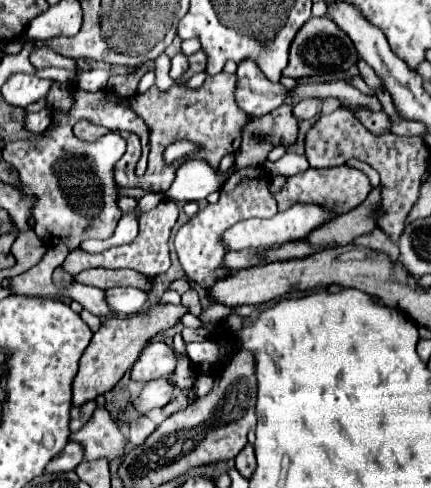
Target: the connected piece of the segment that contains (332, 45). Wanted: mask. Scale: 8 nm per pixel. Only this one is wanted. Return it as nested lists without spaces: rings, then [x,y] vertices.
[[[327,16],[309,18],[303,28],[297,32],[291,50],[289,50],[289,66],[283,70],[283,76],[289,78],[307,78],[327,72],[345,72],[355,66],[359,60],[359,52],[355,50],[351,38]]]

